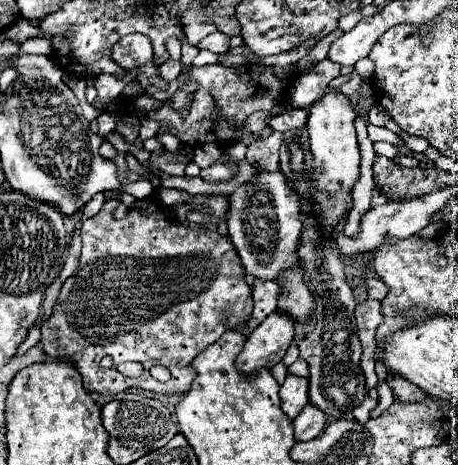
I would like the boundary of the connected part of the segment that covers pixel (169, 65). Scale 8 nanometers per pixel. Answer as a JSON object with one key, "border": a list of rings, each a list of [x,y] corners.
{"border":[[[169,59],[164,64],[158,66],[159,75],[168,83],[176,79],[181,73],[181,70],[181,62],[172,59]]]}

